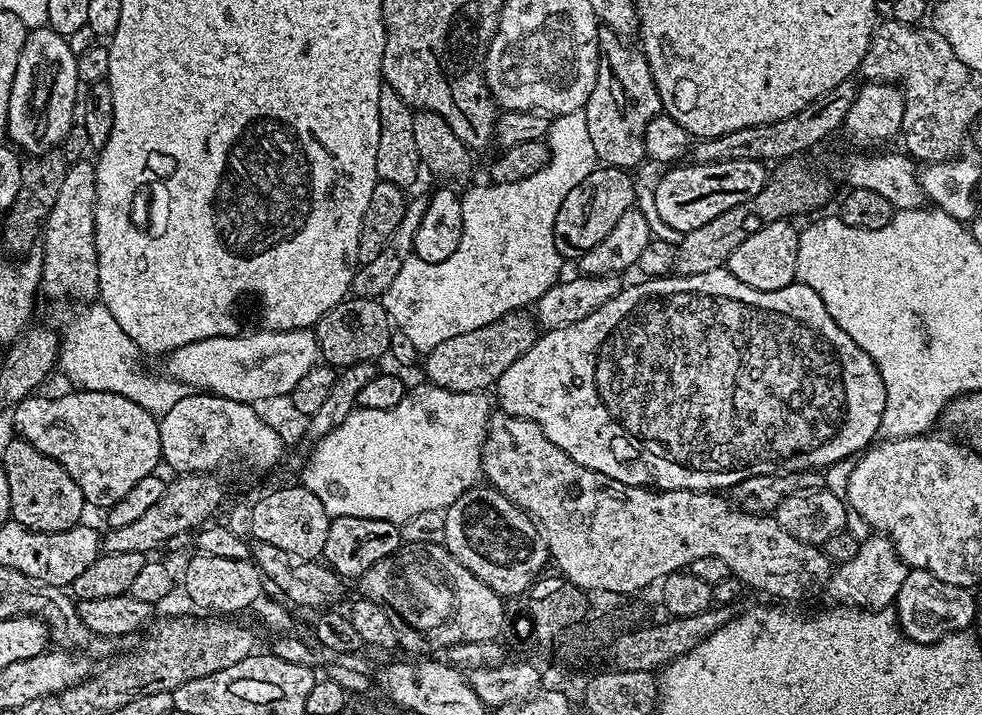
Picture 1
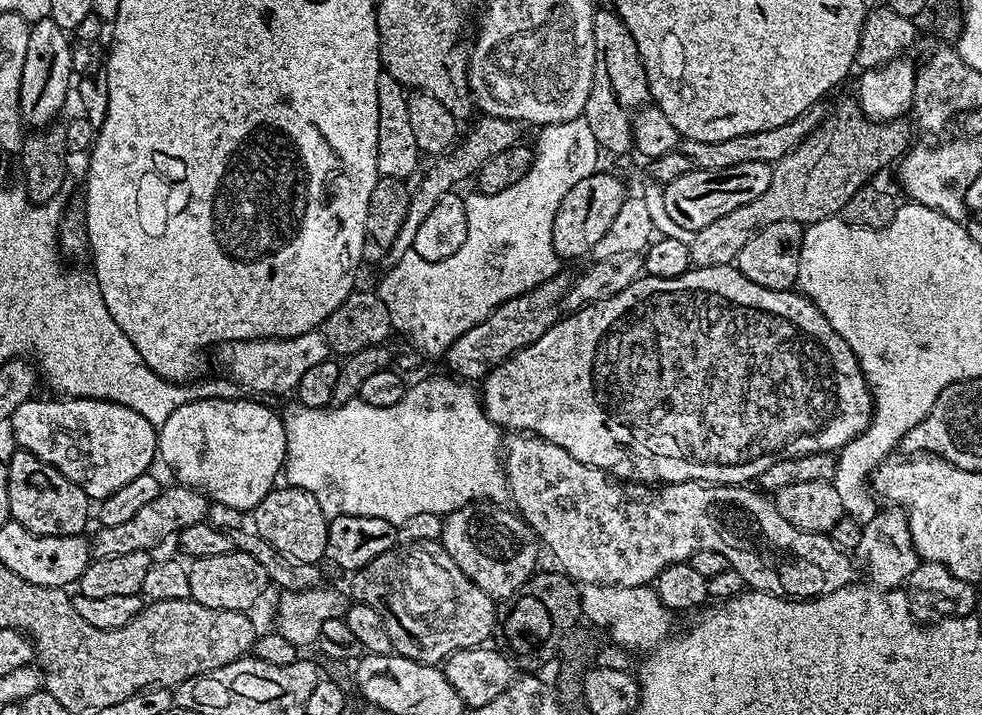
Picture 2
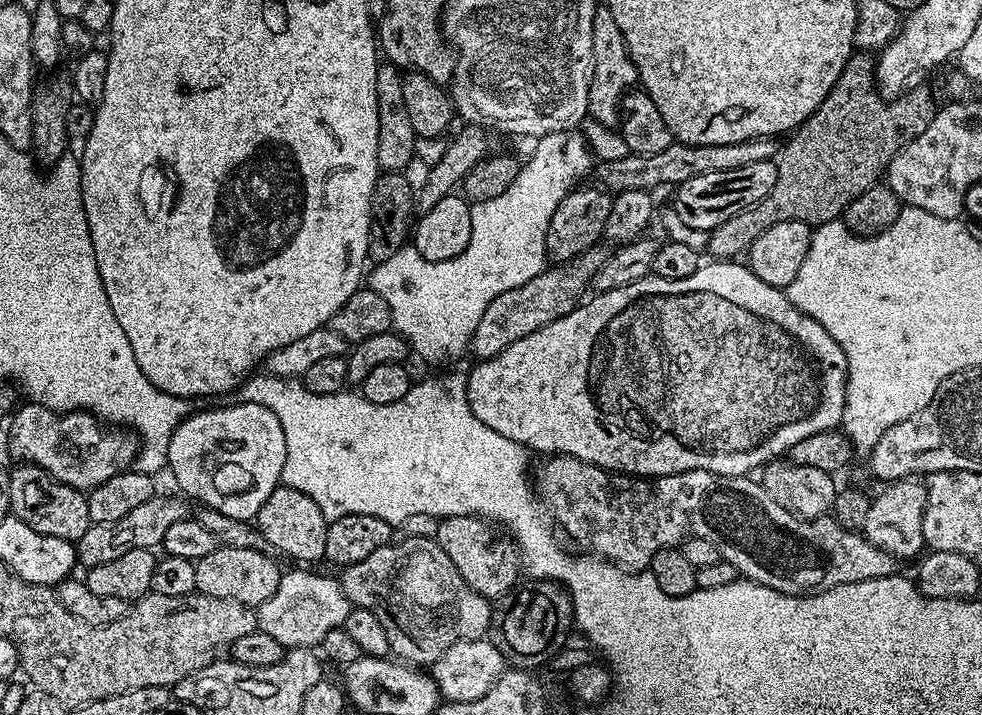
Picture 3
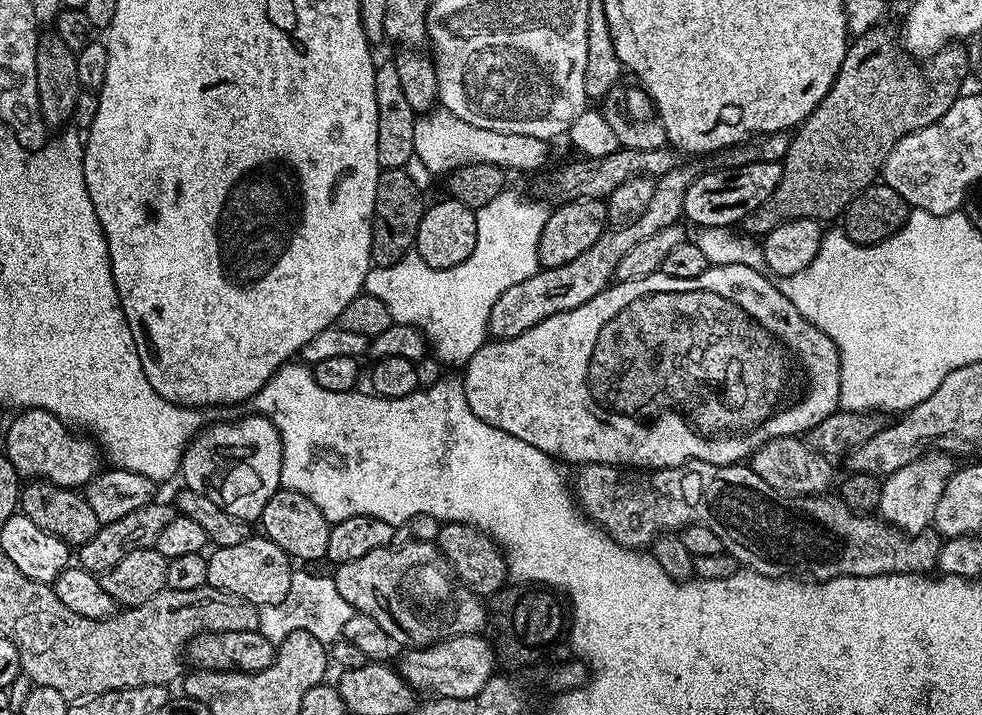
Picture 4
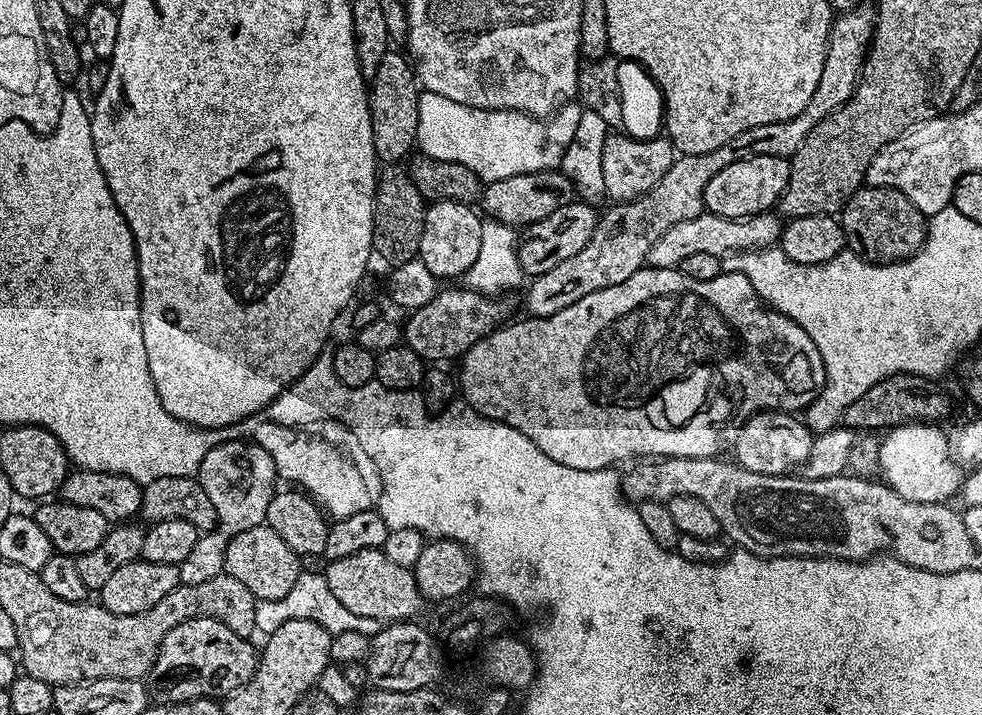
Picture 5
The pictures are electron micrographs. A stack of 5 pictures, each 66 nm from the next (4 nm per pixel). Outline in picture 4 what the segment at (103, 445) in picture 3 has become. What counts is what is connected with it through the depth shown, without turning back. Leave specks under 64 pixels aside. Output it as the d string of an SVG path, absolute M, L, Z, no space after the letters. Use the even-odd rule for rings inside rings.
M39 410L21 413L8 428L4 436L3 455L8 457L17 477L37 476L37 481L55 484L57 488L72 488L81 483L80 475L84 472L84 460L76 456L68 436L64 433L65 425L55 417Z

